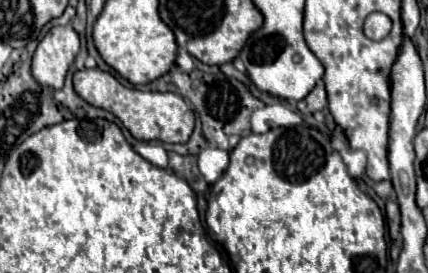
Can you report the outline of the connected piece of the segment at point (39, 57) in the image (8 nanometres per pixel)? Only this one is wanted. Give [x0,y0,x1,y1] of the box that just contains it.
[32,25,80,89]

